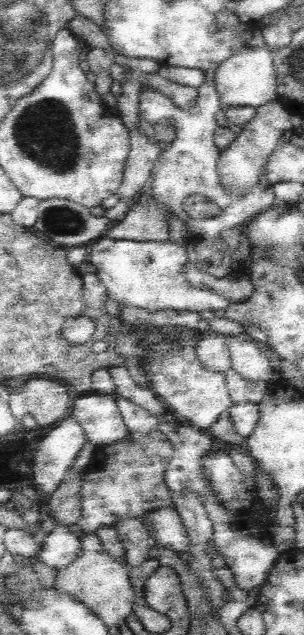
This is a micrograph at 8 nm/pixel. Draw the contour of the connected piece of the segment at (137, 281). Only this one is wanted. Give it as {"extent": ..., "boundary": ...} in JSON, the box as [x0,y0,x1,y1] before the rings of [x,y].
{"extent":[90,236,229,312],"boundary":[[[104,236],[96,240],[90,262],[96,266],[97,277],[104,284],[108,298],[117,302],[118,306],[132,305],[147,309],[148,312],[158,310],[226,310],[229,300],[206,288],[192,286],[186,280],[186,266],[189,263],[186,247],[172,240],[165,241],[133,241],[116,240]]]}

